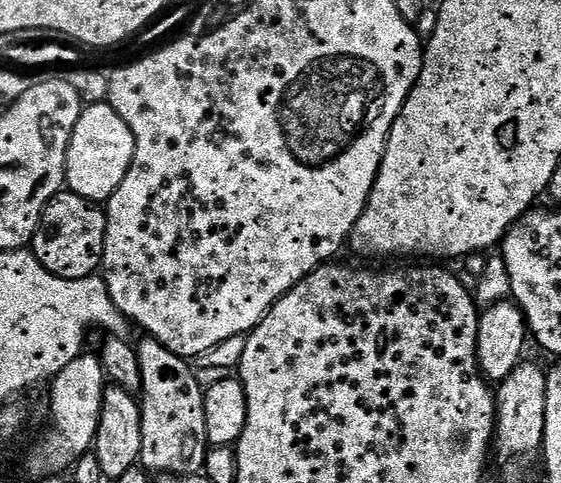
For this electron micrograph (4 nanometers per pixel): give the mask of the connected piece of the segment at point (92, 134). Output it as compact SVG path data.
M108 101L86 105L79 116L79 124L75 124L75 132L71 132L65 161L65 186L89 202L108 203L119 184L123 184L134 152L135 136L131 128L127 128L123 116L119 116Z

